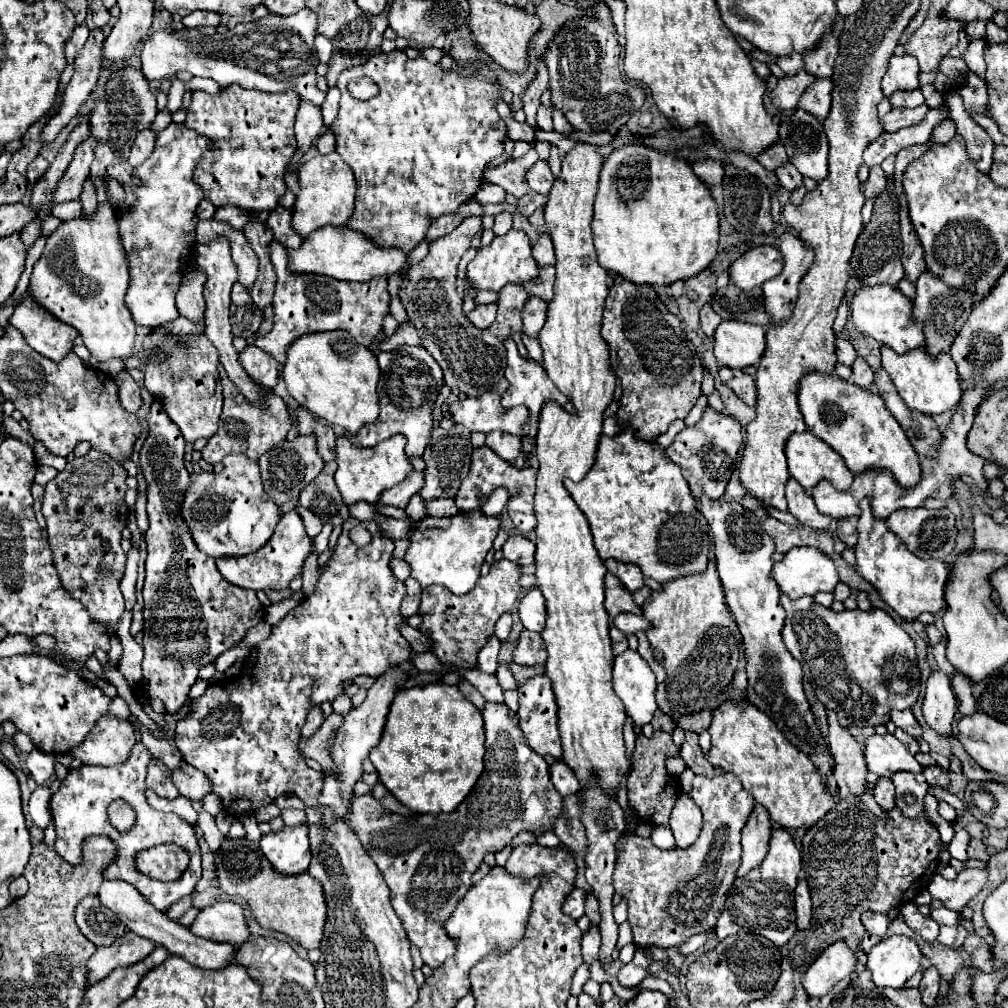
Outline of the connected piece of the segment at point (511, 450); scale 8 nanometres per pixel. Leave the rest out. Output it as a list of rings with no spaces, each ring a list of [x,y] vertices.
[[[490,432],[490,434],[486,434],[486,446],[492,448],[506,462],[512,462],[520,454],[520,448],[522,448],[520,438],[512,436],[508,432]]]

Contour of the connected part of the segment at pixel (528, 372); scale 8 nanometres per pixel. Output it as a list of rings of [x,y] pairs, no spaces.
[[[512,338],[504,340],[504,346],[506,346],[506,352],[508,352],[506,380],[508,380],[510,386],[508,386],[508,390],[502,394],[502,406],[504,406],[504,408],[512,408],[512,406],[518,406],[518,404],[524,404],[524,406],[528,408],[530,418],[528,418],[528,422],[524,424],[524,436],[528,436],[528,438],[534,440],[534,436],[536,436],[536,420],[538,420],[540,408],[544,406],[546,400],[552,400],[552,402],[560,404],[562,408],[568,408],[570,412],[572,412],[574,406],[570,406],[570,400],[552,384],[552,380],[550,380],[548,374],[544,372],[542,364],[538,364],[538,362],[534,362],[534,360],[530,360],[530,358],[526,358],[526,360],[520,358],[518,348],[516,348],[516,342],[514,342]]]

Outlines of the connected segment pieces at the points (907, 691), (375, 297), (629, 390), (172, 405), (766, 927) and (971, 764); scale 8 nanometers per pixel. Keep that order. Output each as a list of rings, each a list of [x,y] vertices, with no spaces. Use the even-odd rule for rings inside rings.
[[[780,596],[780,604],[786,610],[786,624],[782,630],[784,644],[788,652],[802,662],[804,674],[816,690],[816,696],[822,700],[826,710],[838,714],[838,720],[844,728],[850,726],[876,726],[890,722],[890,710],[910,708],[920,694],[920,670],[916,658],[914,640],[902,630],[902,626],[884,610],[844,610],[834,612],[814,602],[814,598],[804,596],[800,600],[790,600]]]
[[[280,242],[270,244],[270,258],[278,274],[276,294],[272,300],[274,324],[272,330],[256,340],[256,346],[276,358],[278,364],[286,362],[288,346],[308,332],[324,330],[346,330],[354,336],[356,342],[370,346],[376,336],[382,332],[384,316],[390,312],[390,294],[388,278],[378,276],[370,282],[338,282],[328,276],[312,274],[292,274],[288,272],[286,248]]]
[[[616,276],[614,288],[606,298],[604,308],[604,320],[602,320],[602,338],[610,346],[610,364],[622,384],[622,398],[618,408],[618,424],[628,424],[634,430],[634,436],[638,440],[656,440],[660,434],[664,434],[676,418],[684,420],[692,406],[696,404],[698,396],[702,394],[700,382],[702,382],[702,360],[698,358],[698,352],[694,344],[688,340],[682,322],[666,310],[666,306],[660,302],[652,286],[636,286],[620,276]]]
[[[156,328],[144,338],[148,362],[144,364],[144,386],[164,406],[168,418],[180,428],[186,442],[216,434],[222,412],[222,388],[218,378],[220,354],[204,336],[178,336],[166,328]]]
[[[776,828],[772,830],[770,848],[766,858],[762,860],[760,868],[754,868],[754,872],[748,872],[748,876],[736,878],[726,908],[718,918],[716,924],[716,936],[718,940],[724,940],[730,934],[738,932],[754,932],[768,940],[772,940],[776,946],[784,946],[794,934],[796,934],[796,914],[794,914],[794,888],[798,884],[798,872],[800,872],[800,850],[796,848],[792,836]]]
[[[950,736],[948,738],[950,742],[952,742],[952,746],[954,746],[954,754],[956,754],[956,758],[962,762],[962,772],[966,774],[966,778],[968,780],[976,780],[976,782],[980,782],[980,780],[990,780],[990,782],[1000,782],[1000,780],[994,780],[986,770],[982,770],[968,754],[966,754],[966,750],[962,748],[962,744],[954,738],[954,736]]]

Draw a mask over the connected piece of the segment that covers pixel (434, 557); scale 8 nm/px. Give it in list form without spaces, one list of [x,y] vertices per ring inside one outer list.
[[[482,508],[474,512],[458,512],[456,516],[452,516],[450,526],[446,530],[442,528],[414,530],[404,560],[412,568],[412,578],[416,578],[422,584],[422,588],[440,584],[454,594],[466,594],[474,588],[476,580],[480,578],[480,566],[484,564],[484,558],[490,552],[498,530],[500,516],[486,516]]]

